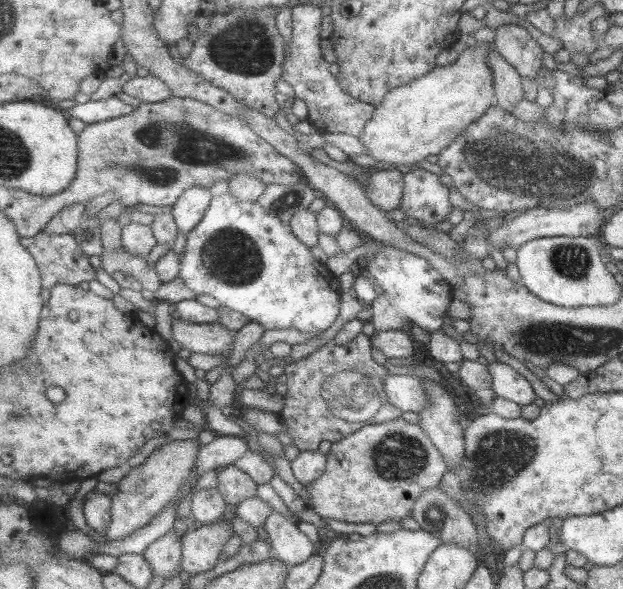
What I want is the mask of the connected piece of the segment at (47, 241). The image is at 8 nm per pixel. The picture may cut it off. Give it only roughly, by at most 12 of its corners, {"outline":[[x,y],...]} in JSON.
{"outline":[[47,230],[22,242],[44,286],[79,285],[99,270],[74,235]]}

